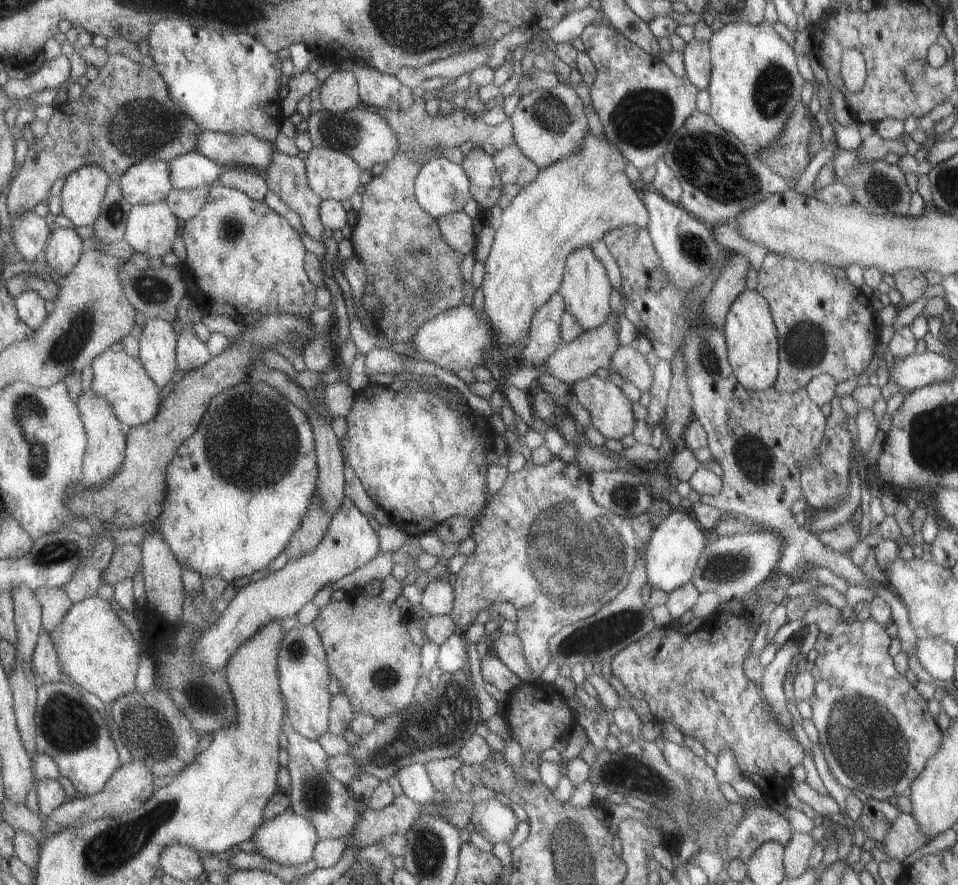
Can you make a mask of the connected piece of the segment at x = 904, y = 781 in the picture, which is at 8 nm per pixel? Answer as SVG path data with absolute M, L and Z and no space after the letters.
M817 601L798 617L805 626L815 624L819 629L814 650L817 651L810 676L814 690L808 702L811 706L811 722L819 736L819 746L829 771L846 791L858 790L865 797L888 801L889 798L910 786L923 769L926 761L937 753L942 733L928 712L926 701L906 678L894 668L887 649L890 638L883 626L869 618L851 624L837 620L839 611L825 601Z

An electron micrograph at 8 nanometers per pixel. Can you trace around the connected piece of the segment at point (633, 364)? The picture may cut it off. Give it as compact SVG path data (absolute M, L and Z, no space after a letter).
M631 346L619 347L610 357L608 370L616 372L623 381L630 382L640 393L650 388L652 367L647 364L646 356Z

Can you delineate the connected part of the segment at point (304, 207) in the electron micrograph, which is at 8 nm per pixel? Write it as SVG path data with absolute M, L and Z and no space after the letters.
M277 151L274 154L273 164L265 170L265 178L270 192L276 195L285 205L299 214L304 230L315 241L321 241L324 225L320 218L322 199L311 190L306 179L306 160L297 156L287 156Z

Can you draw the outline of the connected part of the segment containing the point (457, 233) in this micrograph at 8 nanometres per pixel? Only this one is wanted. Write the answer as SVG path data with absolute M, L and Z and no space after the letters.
M458 211L438 219L443 239L464 256L474 253L477 240L476 222L467 212Z

